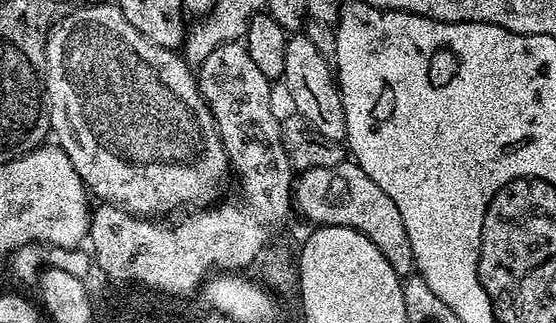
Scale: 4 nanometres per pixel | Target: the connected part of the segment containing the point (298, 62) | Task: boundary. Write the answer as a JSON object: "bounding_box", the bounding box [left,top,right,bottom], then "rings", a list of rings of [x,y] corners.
{"bounding_box":[283,32,347,143],"rings":[[[297,32],[290,37],[287,44],[287,64],[285,65],[285,77],[283,85],[289,93],[289,98],[293,101],[296,113],[319,136],[327,136],[327,140],[335,140],[339,143],[346,141],[347,120],[343,112],[343,100],[341,91],[337,89],[337,79],[334,67],[325,59],[325,54],[309,38],[304,38],[304,33]]]}

